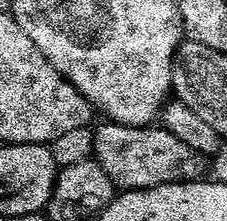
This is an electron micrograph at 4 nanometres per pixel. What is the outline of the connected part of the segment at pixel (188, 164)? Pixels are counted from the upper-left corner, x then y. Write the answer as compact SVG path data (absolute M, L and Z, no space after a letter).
M112 123L98 124L91 137L92 156L107 171L111 183L118 190L130 193L154 189L164 185L182 185L188 181L199 181L206 176L206 158L187 147L162 127L136 129Z

